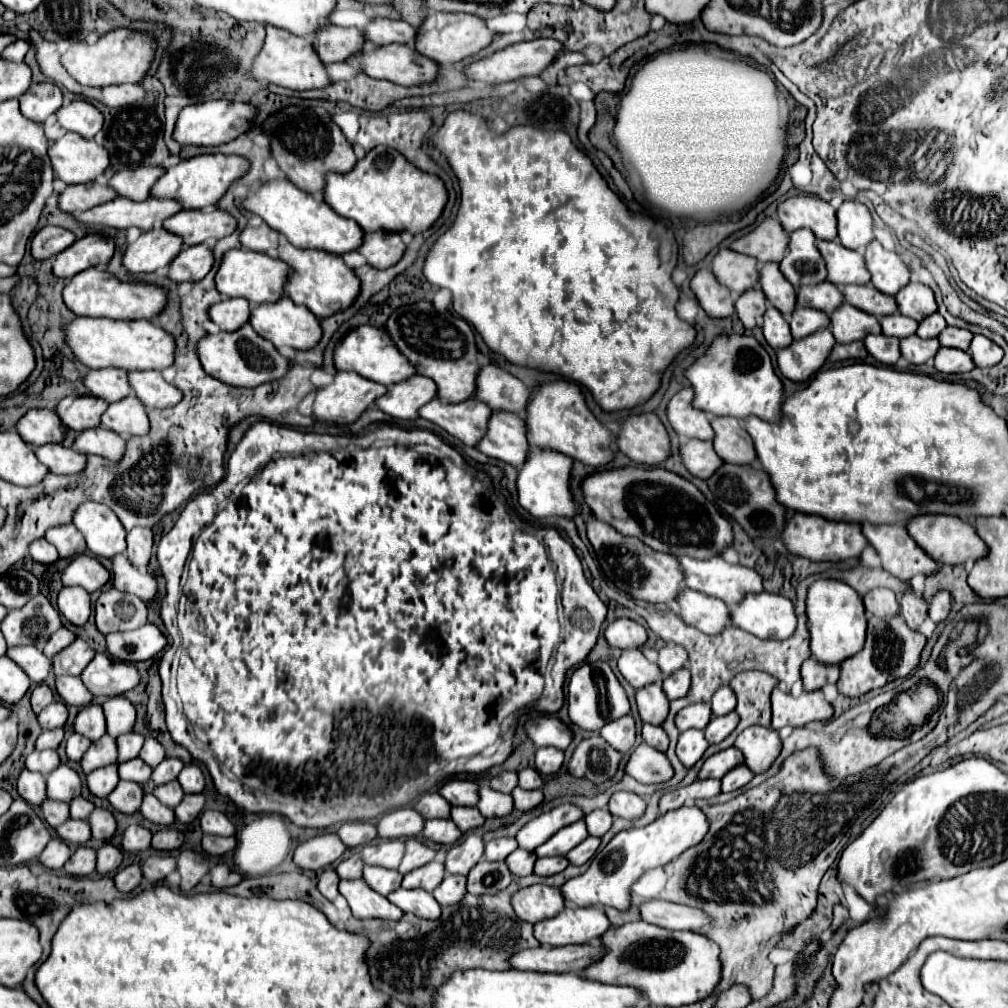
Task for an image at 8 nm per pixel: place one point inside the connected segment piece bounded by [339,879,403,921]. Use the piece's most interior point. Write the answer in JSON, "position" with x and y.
{"position":[365,903]}

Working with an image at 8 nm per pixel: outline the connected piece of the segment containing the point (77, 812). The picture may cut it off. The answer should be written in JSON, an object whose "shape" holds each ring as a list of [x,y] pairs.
{"shape":[[[75,797],[75,801],[69,801],[69,809],[71,809],[71,817],[73,817],[73,819],[87,819],[93,807],[95,807],[95,805],[89,803],[89,801],[83,799],[83,797]]]}

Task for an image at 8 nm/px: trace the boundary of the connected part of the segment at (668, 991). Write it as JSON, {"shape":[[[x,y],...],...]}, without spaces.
{"shape":[[[645,921],[611,927],[599,937],[603,957],[581,971],[581,977],[639,989],[655,1007],[681,1007],[705,999],[721,979],[719,947],[695,931],[669,931]]]}

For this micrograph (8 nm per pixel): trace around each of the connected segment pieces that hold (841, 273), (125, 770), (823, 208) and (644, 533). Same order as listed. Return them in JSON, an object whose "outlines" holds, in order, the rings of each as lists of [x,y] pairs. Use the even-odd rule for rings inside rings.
{"outlines":[[[[817,241],[817,249],[823,255],[827,267],[827,281],[841,287],[843,283],[869,283],[869,271],[863,255],[843,247],[837,241]]],[[[131,759],[131,761],[125,761],[119,765],[119,777],[125,781],[147,783],[151,777],[151,767],[141,759]]],[[[797,195],[789,197],[777,207],[779,221],[785,231],[797,231],[807,227],[813,231],[817,239],[835,239],[837,237],[837,221],[835,209],[813,195]]],[[[621,467],[621,469],[595,471],[581,481],[581,491],[583,491],[583,501],[597,519],[607,521],[621,535],[639,537],[653,551],[669,555],[689,555],[695,559],[709,559],[715,557],[717,551],[727,547],[733,539],[731,523],[723,515],[719,515],[719,511],[705,499],[705,495],[691,481],[661,467]]]]}

